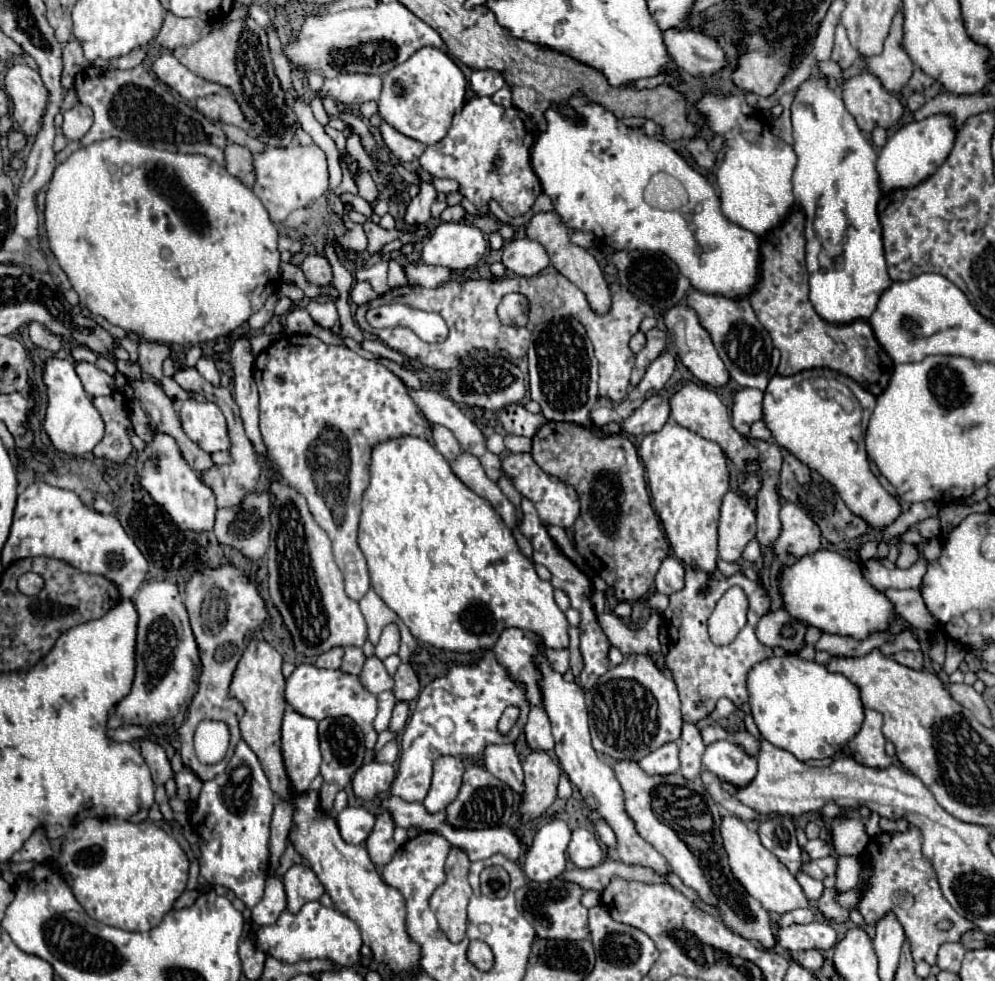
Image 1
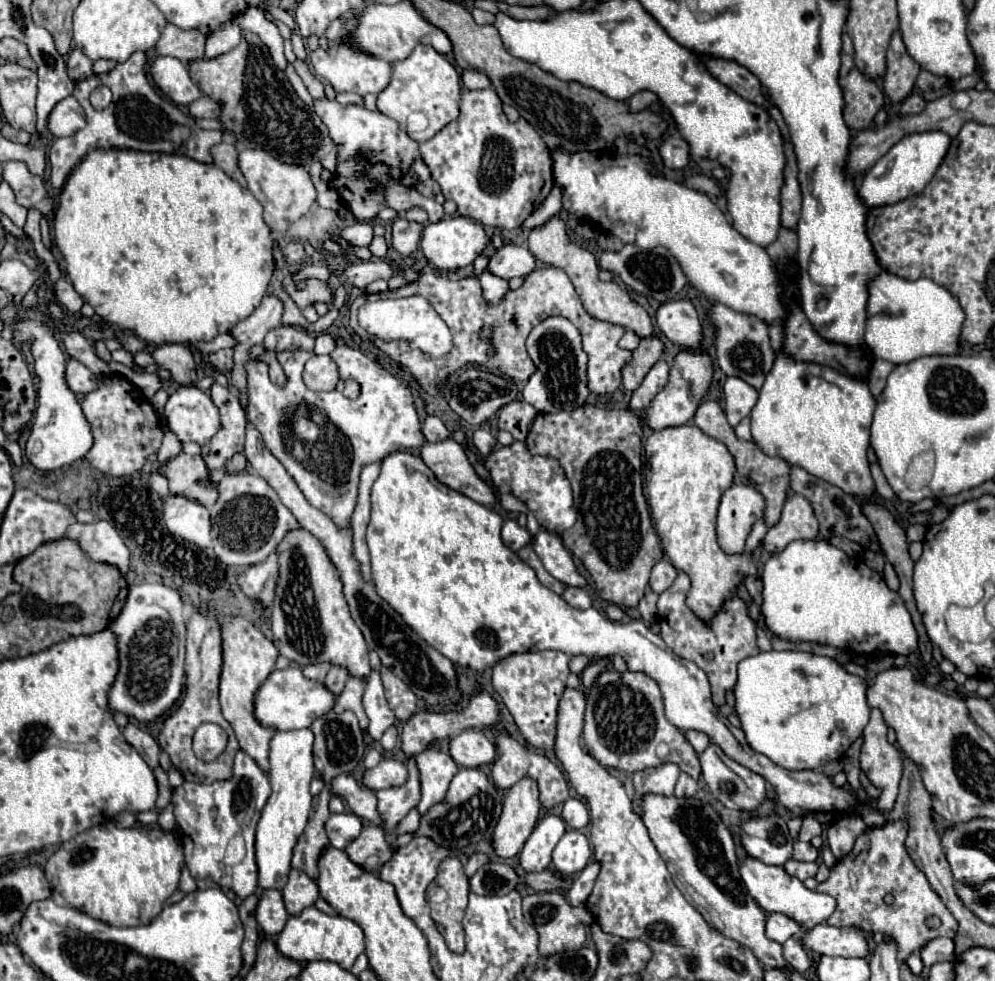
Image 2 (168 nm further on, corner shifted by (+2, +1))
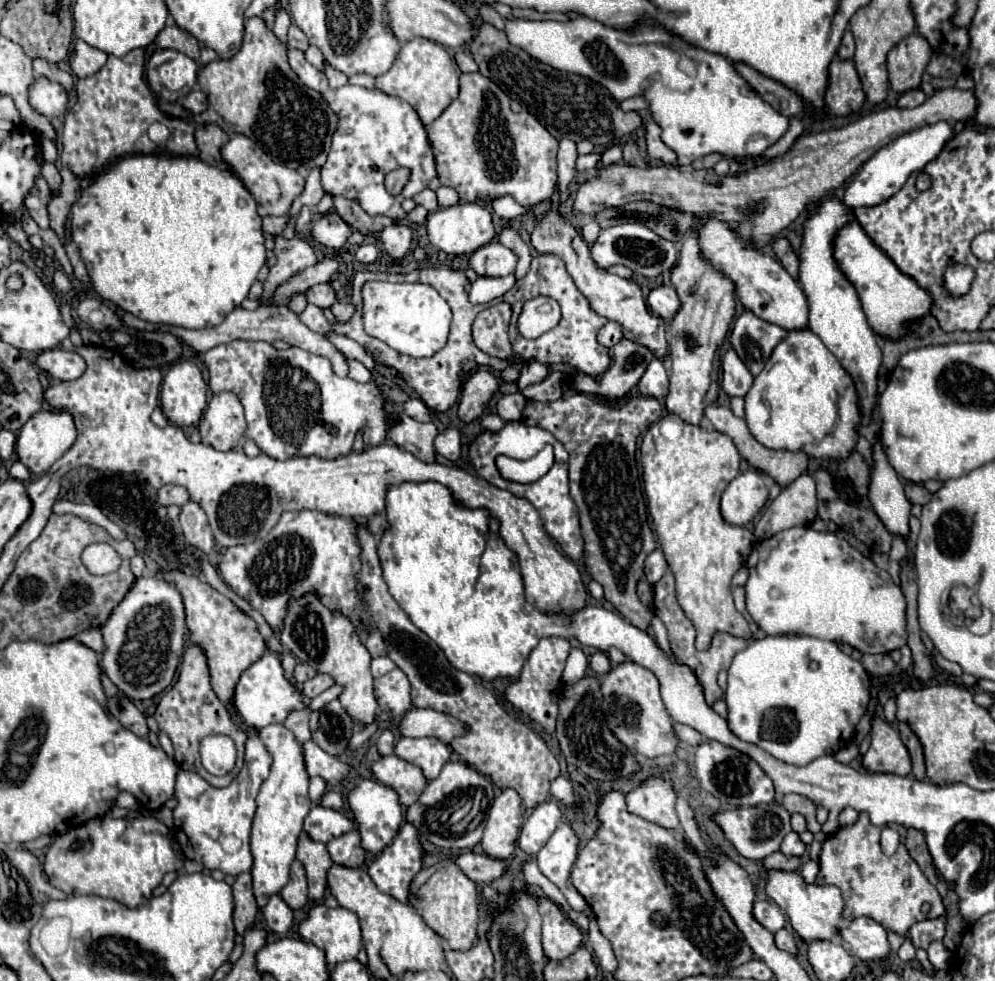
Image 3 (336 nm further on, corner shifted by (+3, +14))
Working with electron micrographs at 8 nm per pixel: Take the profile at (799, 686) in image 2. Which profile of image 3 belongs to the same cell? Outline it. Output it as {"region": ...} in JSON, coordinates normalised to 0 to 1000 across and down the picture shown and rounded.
{"region":[[[770,648],[744,663],[732,681],[732,740],[748,754],[768,762],[778,773],[808,781],[824,771],[840,769],[856,750],[874,716],[874,689],[868,679],[850,669],[838,654],[816,648]]]}

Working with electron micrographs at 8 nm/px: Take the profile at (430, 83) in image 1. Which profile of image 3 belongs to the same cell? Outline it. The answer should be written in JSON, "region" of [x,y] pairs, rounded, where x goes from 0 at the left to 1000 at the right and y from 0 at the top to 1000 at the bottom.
{"region":[[[414,39],[404,47],[394,69],[378,80],[378,92],[408,102],[426,126],[438,122],[460,98],[460,71],[448,49],[430,39]]]}

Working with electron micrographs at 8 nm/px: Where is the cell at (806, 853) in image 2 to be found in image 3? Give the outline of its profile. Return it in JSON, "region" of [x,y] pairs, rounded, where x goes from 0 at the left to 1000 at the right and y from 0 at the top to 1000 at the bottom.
{"region":[[[800,848],[790,850],[790,854],[786,856],[784,869],[788,869],[790,873],[806,873],[810,869],[810,860],[804,856],[804,852]]]}

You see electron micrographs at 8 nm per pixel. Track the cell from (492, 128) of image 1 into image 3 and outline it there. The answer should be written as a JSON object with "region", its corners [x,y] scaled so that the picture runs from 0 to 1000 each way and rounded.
{"region":[[[476,73],[476,75],[462,75],[462,98],[444,114],[442,120],[438,120],[434,126],[428,128],[428,137],[430,137],[430,143],[434,147],[434,155],[436,155],[436,161],[438,161],[438,175],[440,175],[440,181],[442,181],[442,188],[444,190],[452,190],[456,192],[460,198],[462,198],[462,206],[486,206],[486,208],[492,208],[492,204],[496,202],[503,202],[503,200],[515,200],[521,208],[525,210],[539,210],[547,204],[551,204],[557,196],[557,188],[559,188],[559,155],[561,155],[561,143],[531,114],[523,114],[523,116],[517,116],[513,112],[513,100],[490,80],[486,80],[482,73]]]}

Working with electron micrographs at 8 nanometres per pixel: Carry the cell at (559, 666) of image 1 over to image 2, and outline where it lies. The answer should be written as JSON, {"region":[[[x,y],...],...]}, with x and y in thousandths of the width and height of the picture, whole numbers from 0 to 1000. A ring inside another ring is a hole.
{"region":[[[544,664],[544,666],[526,666],[512,668],[508,674],[495,680],[495,700],[512,723],[518,739],[540,764],[554,766],[558,761],[560,749],[560,723],[564,706],[568,704],[568,694],[572,688],[574,670],[566,664]],[[538,751],[544,751],[538,755]],[[554,757],[554,759],[552,759]]]}

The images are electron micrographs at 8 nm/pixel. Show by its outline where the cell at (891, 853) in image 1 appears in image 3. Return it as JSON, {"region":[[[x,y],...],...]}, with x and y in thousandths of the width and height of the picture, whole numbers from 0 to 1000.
{"region":[[[864,828],[860,840],[834,850],[826,862],[824,889],[820,893],[820,901],[838,901],[846,907],[848,938],[872,934],[901,952],[911,952],[915,944],[931,936],[949,934],[951,928],[943,907],[933,899],[933,895],[915,875],[909,862],[911,844],[903,842],[905,862],[896,873],[890,873],[886,869],[884,848],[886,844],[878,842],[870,828]]]}

